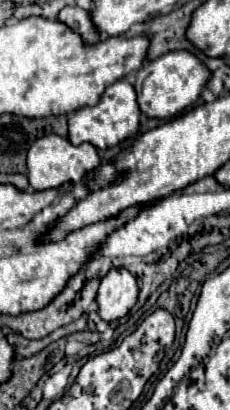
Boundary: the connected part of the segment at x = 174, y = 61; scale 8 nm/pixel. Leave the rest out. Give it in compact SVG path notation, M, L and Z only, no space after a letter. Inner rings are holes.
M170 51L168 55L160 55L160 59L146 61L136 73L136 93L138 105L142 113L156 119L172 119L190 107L202 93L210 79L208 67L190 51Z

